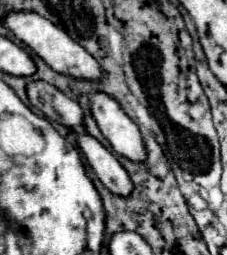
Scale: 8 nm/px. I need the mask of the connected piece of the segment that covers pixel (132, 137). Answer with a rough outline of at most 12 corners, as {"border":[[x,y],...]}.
{"border":[[92,94],[92,116],[114,152],[146,160],[140,130],[118,100]]}

